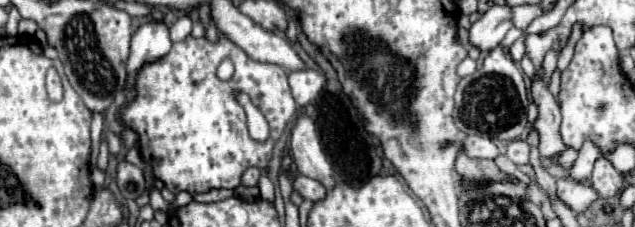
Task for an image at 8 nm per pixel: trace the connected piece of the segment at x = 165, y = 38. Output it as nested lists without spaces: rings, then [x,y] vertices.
[[[144,22],[132,34],[132,52],[128,58],[130,82],[126,86],[126,100],[130,100],[134,96],[132,82],[134,82],[134,74],[138,72],[138,68],[146,62],[154,62],[154,60],[166,56],[170,46],[172,46],[170,28],[164,22]]]

